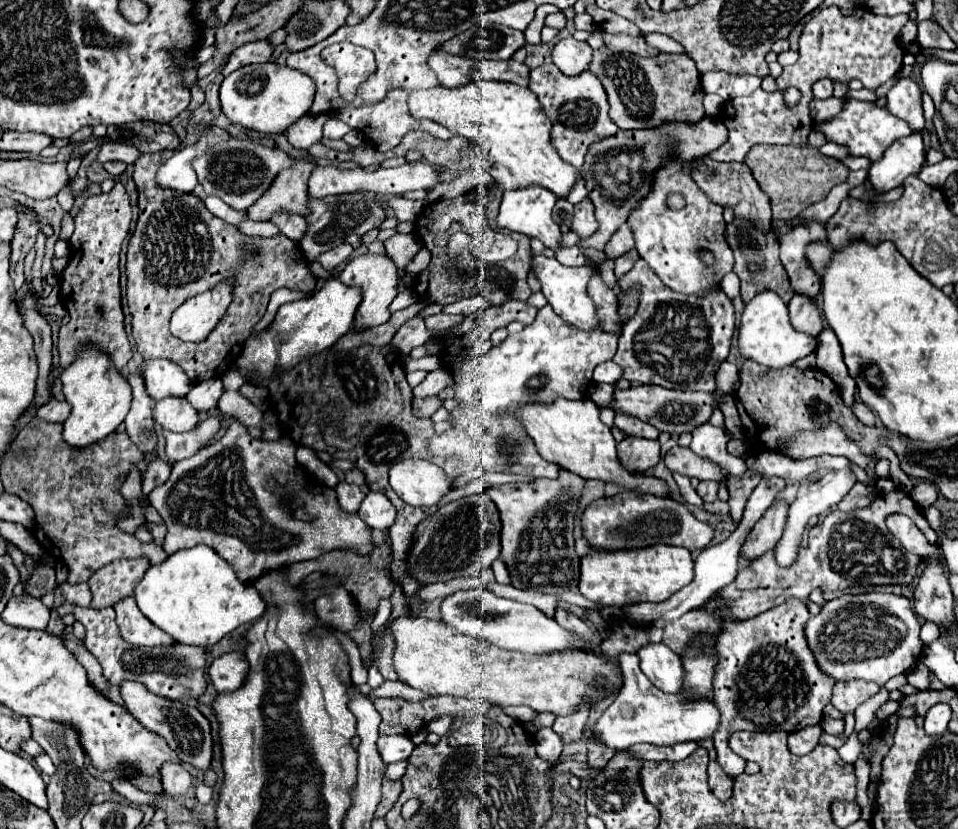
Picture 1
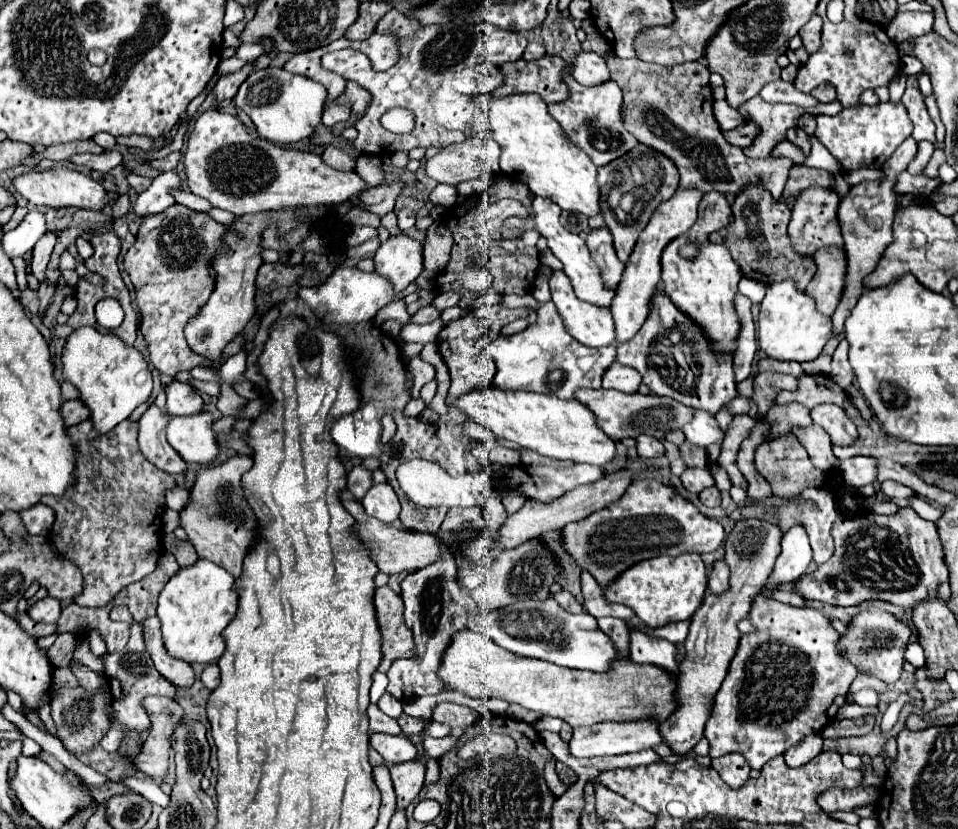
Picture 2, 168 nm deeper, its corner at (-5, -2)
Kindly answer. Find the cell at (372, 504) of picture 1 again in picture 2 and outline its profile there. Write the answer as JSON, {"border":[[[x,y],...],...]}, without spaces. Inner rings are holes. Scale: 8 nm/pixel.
{"border":[[[387,483],[373,485],[367,491],[367,495],[363,497],[361,503],[363,503],[367,515],[377,517],[377,519],[381,519],[385,523],[393,523],[399,517],[399,511],[401,511],[397,495],[395,495],[393,487],[387,485]]]}

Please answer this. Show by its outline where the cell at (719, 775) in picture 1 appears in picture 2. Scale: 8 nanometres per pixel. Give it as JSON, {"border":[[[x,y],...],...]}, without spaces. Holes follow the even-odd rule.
{"border":[[[731,753],[731,755],[723,755],[719,759],[711,761],[713,769],[721,775],[721,779],[731,785],[733,789],[741,787],[747,779],[749,779],[749,771],[751,767],[747,765],[745,757],[739,753]]]}

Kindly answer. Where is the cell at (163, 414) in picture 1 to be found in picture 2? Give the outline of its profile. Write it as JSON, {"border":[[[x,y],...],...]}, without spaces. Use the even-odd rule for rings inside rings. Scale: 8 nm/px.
{"border":[[[203,411],[191,417],[171,417],[167,441],[187,463],[209,467],[219,457],[219,445],[211,429],[211,413]]]}

